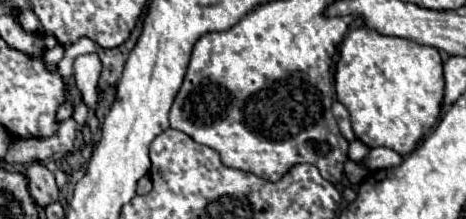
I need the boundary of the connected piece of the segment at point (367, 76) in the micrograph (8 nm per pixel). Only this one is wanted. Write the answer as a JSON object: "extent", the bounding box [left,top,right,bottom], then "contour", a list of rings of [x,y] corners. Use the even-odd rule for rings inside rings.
{"extent":[335,27,443,155],"contour":[[[357,27],[343,39],[335,71],[337,99],[349,109],[353,131],[367,147],[389,147],[399,155],[409,155],[425,133],[437,123],[443,101],[443,65],[435,47],[417,45],[411,39],[381,35],[371,27]]]}

